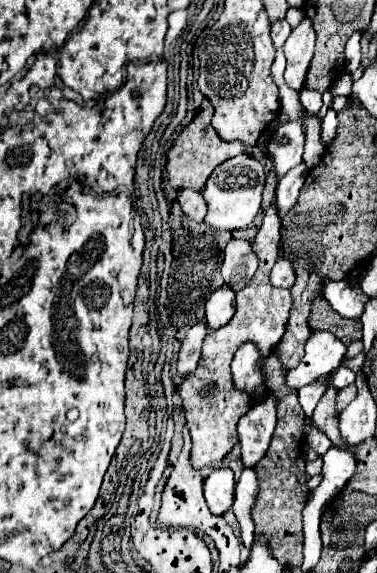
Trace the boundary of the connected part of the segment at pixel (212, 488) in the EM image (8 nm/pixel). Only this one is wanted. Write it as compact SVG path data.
M215 468L203 484L205 500L213 516L221 516L231 510L235 500L235 480L229 468Z

